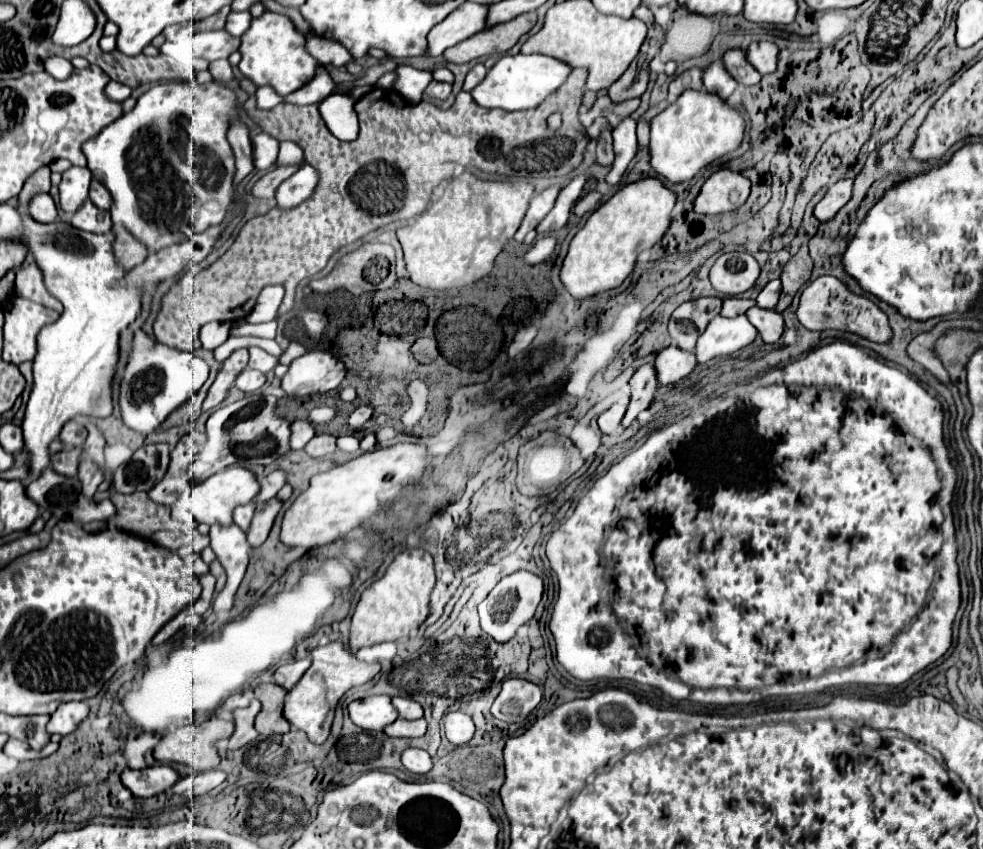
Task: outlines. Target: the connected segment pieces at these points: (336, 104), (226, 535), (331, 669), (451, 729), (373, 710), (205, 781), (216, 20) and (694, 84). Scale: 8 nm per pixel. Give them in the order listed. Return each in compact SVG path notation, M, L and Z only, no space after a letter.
M334 93L318 103L318 111L324 123L330 127L332 135L342 141L352 141L358 137L358 117L354 103L356 99L344 93Z
M212 525L210 527L210 547L218 555L218 561L226 569L228 581L222 593L214 599L214 613L230 611L234 603L234 593L246 573L252 547L246 541L246 533L238 525Z
M340 641L314 647L312 649L312 665L304 673L304 677L288 691L284 699L284 717L290 725L302 729L312 743L324 743L330 735L330 725L334 719L334 709L338 699L356 685L370 681L380 671L380 663L364 663L358 661Z
M452 711L444 717L446 737L454 745L466 745L474 735L474 721L460 711Z
M374 695L348 705L350 719L368 731L382 731L386 725L398 719L398 713L388 695Z
M216 769L216 771L208 771L208 773L200 773L200 781L196 781L196 783L200 785L200 793L204 793L204 791L220 785L224 779L226 779L226 773Z
M224 7L218 15L212 15L212 17L208 17L208 19L204 19L204 21L196 21L196 23L192 23L192 25L224 25L226 23L226 15L230 13L230 7Z
M694 67L694 69L688 69L682 75L678 75L668 87L670 99L676 99L680 95L680 89L702 89L702 71L698 67Z

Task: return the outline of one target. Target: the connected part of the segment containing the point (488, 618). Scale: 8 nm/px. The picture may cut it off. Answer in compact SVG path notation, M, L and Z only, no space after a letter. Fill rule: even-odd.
M526 569L514 571L510 575L506 575L492 591L490 595L478 605L478 615L480 615L480 623L484 633L488 633L492 639L496 639L498 643L506 643L508 639L514 637L514 633L518 631L520 625L524 625L528 619L532 619L540 599L542 599L542 579Z

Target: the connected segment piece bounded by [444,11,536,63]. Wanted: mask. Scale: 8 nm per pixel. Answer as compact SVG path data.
M524 13L508 23L492 25L476 37L468 37L468 41L462 41L460 45L454 45L452 49L444 51L446 61L452 63L470 63L480 57L490 57L490 55L502 55L514 47L514 43L528 33L536 23L536 13Z

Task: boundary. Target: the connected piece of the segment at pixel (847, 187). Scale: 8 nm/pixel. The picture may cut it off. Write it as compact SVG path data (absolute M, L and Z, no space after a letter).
M840 179L834 185L830 185L828 191L826 191L826 195L822 197L822 201L816 205L814 215L820 221L832 219L850 201L850 197L852 197L852 185L854 185L854 179Z

